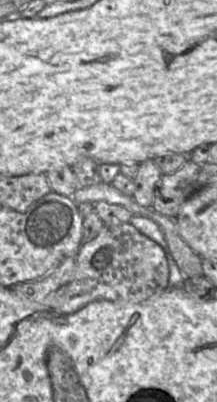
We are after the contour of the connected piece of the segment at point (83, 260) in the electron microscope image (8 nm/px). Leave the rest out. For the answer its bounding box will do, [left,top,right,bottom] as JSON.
[51,222,169,314]

